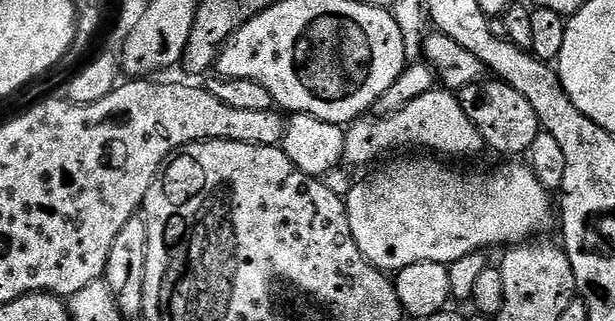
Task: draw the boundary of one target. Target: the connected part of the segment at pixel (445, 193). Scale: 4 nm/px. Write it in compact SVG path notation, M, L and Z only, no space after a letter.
M514 160L511 166L502 166L487 182L461 182L460 179L454 178L451 182L442 182L446 178L446 174L434 162L422 162L417 166L414 162L406 162L402 166L403 178L399 182L377 182L376 179L370 178L367 182L358 182L350 191L345 191L344 201L346 203L346 215L348 216L348 224L352 228L352 236L356 240L356 248L360 248L360 252L373 264L378 270L383 272L397 272L408 268L412 264L420 264L421 262L445 262L447 264L460 260L469 254L477 254L479 252L489 251L489 246L502 246L501 248L509 248L519 245L527 240L533 239L546 225L550 222L550 198L551 191L545 190L540 184L540 180L534 175L529 165L521 166L521 161Z

